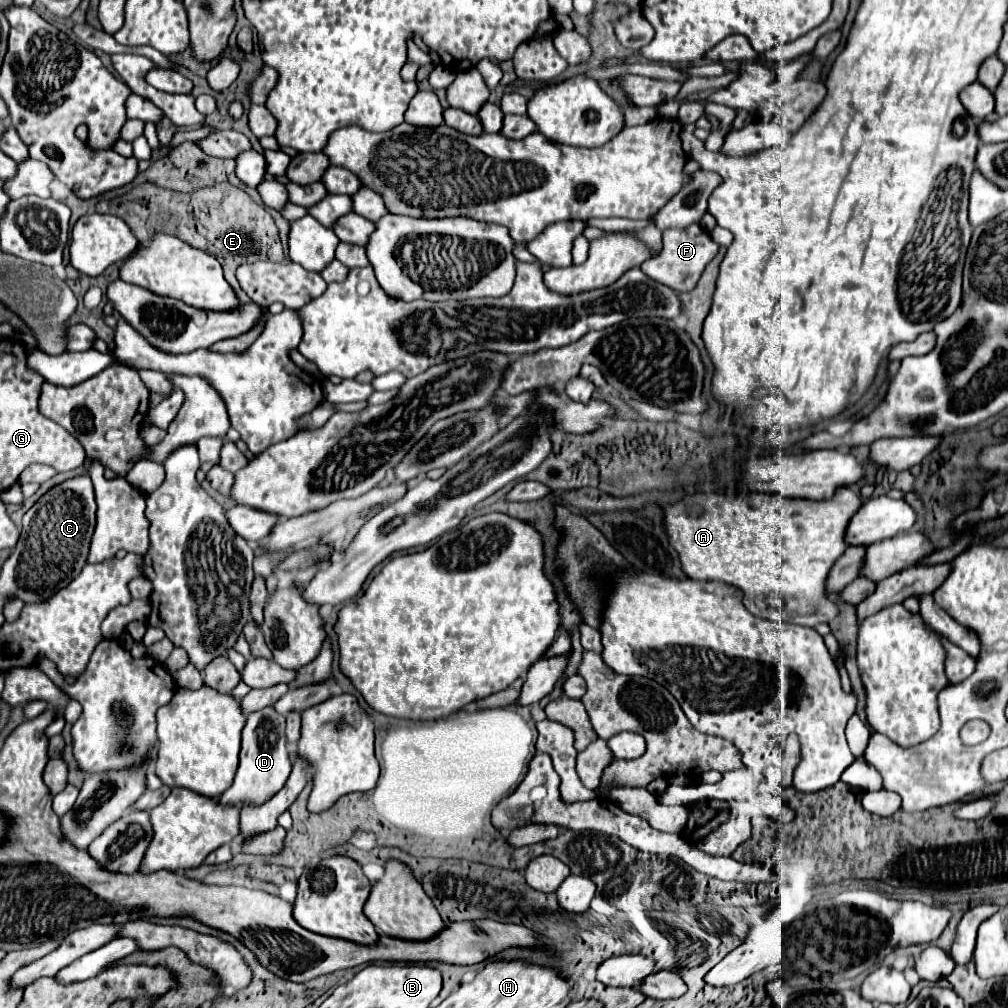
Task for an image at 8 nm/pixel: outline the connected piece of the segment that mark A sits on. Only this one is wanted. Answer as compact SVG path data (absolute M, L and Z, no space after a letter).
M844 487L832 499L788 499L780 495L752 493L726 496L718 493L696 493L666 507L666 531L672 547L680 553L684 573L698 581L724 581L744 591L744 605L750 613L786 621L802 627L830 623L840 615L836 601L828 597L828 575L838 557L850 547L846 543L846 527L854 513L862 507L862 499Z

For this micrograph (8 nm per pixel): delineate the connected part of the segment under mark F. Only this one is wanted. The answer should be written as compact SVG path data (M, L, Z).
M692 225L692 227L686 227L684 231L680 229L672 229L672 231L664 231L664 249L658 257L652 257L648 261L642 263L642 271L662 283L662 285L668 285L670 289L678 291L678 293L686 293L686 291L692 291L704 271L704 267L716 257L718 253L718 245L710 239L708 231L702 229L700 225Z

